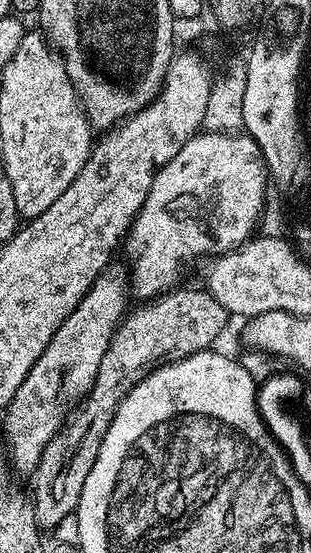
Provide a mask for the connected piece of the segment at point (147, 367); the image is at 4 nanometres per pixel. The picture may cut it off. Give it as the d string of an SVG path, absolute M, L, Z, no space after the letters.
M183 287L170 289L158 298L142 302L137 305L141 307L135 308L134 311L132 308L118 323L113 340L107 345L107 353L103 353L99 373L95 373L95 383L91 385L85 398L70 410L61 432L50 441L47 449L43 449L39 465L31 472L33 479L31 502L38 527L42 529L57 527L69 514L72 516L80 508L83 481L87 481L91 465L95 465L99 455L99 445L115 417L117 406L121 404L128 391L154 367L166 361L183 361L188 355L210 350L216 344L213 342L216 341L217 334L231 322L229 312L223 309L223 305L219 305L219 301L215 301L215 297L207 289L196 291L193 287Z

